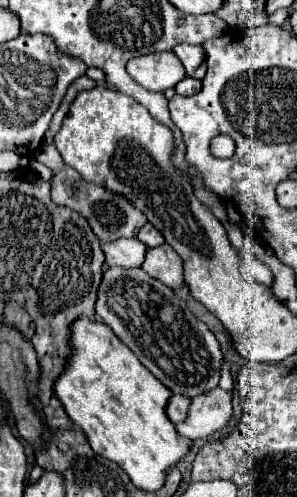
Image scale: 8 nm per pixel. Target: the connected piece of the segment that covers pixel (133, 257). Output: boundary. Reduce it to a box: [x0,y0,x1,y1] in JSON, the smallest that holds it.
[103,237,147,267]

